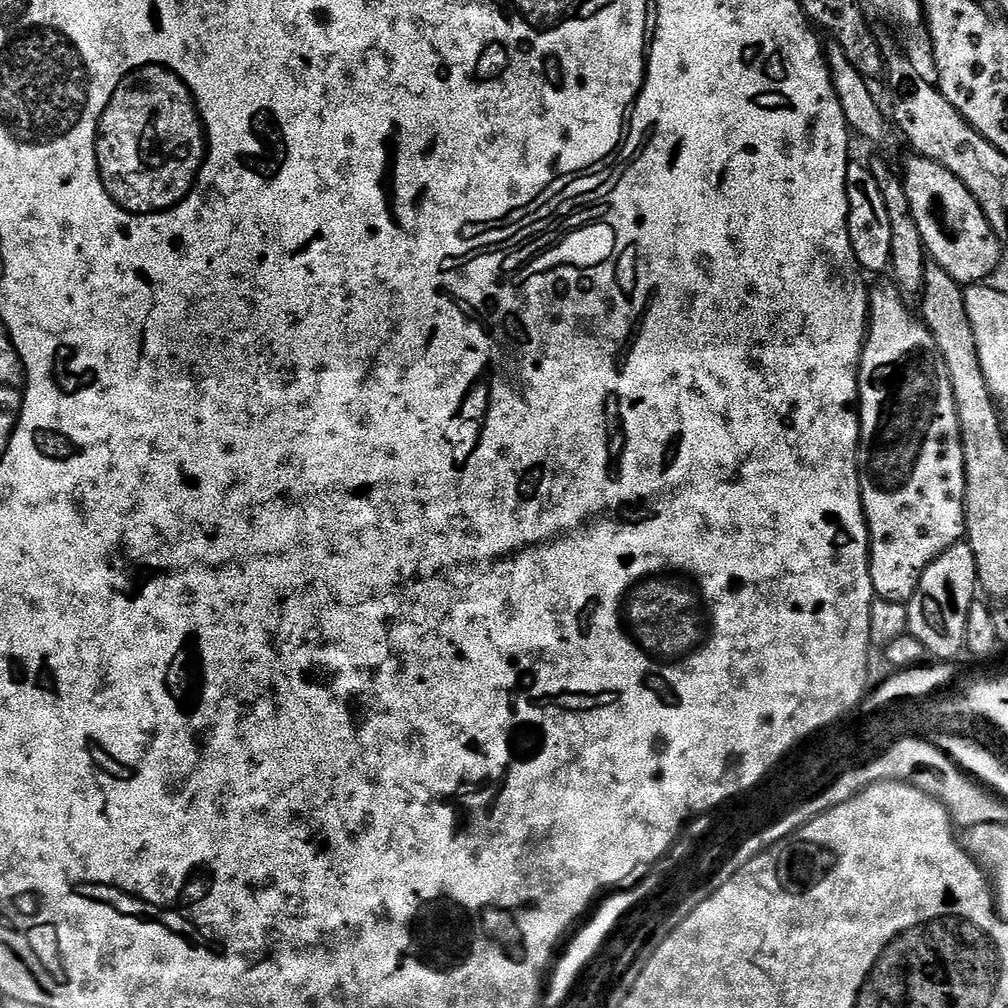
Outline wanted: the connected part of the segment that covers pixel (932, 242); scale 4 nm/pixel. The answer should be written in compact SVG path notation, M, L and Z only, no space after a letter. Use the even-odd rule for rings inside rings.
M912 154L909 157L902 179L914 222L918 222L918 234L922 234L925 253L931 263L942 266L942 270L961 286L984 284L998 266L1002 253L1000 240L990 222L986 222L986 214L982 214L978 202L974 202L974 194L970 194L950 170L925 156Z

